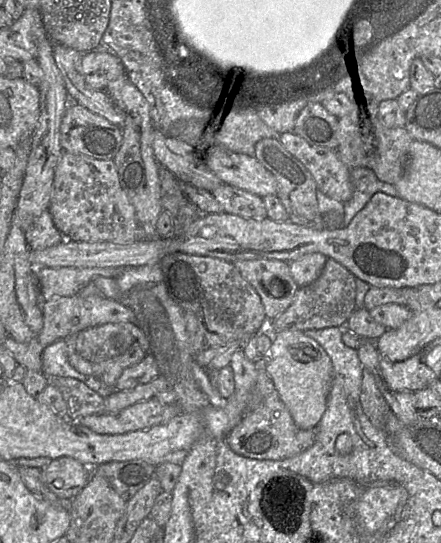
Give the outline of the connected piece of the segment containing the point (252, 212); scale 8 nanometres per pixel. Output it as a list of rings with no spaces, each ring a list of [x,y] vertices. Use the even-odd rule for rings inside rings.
[[[226,184],[216,186],[210,193],[221,205],[223,213],[256,221],[267,218],[263,199],[259,196]]]

